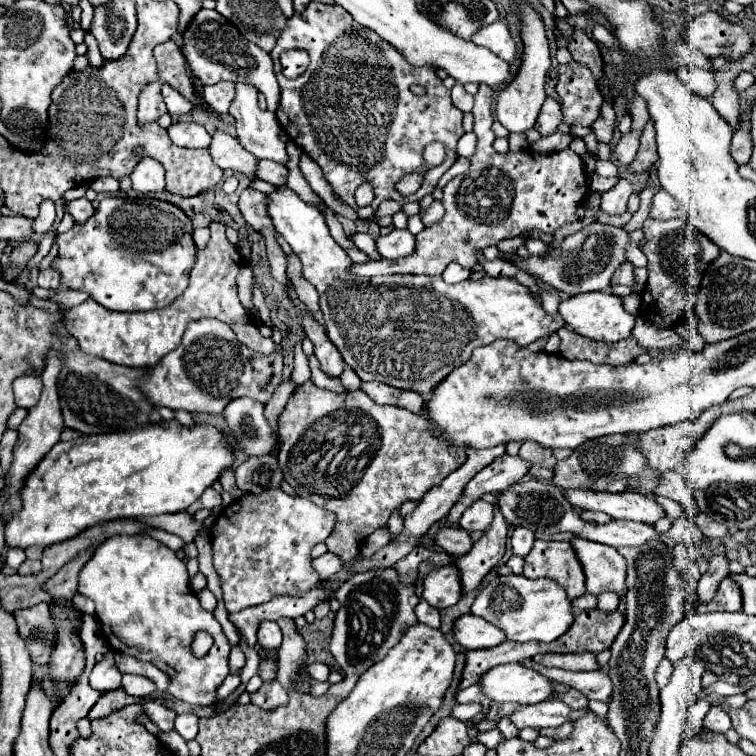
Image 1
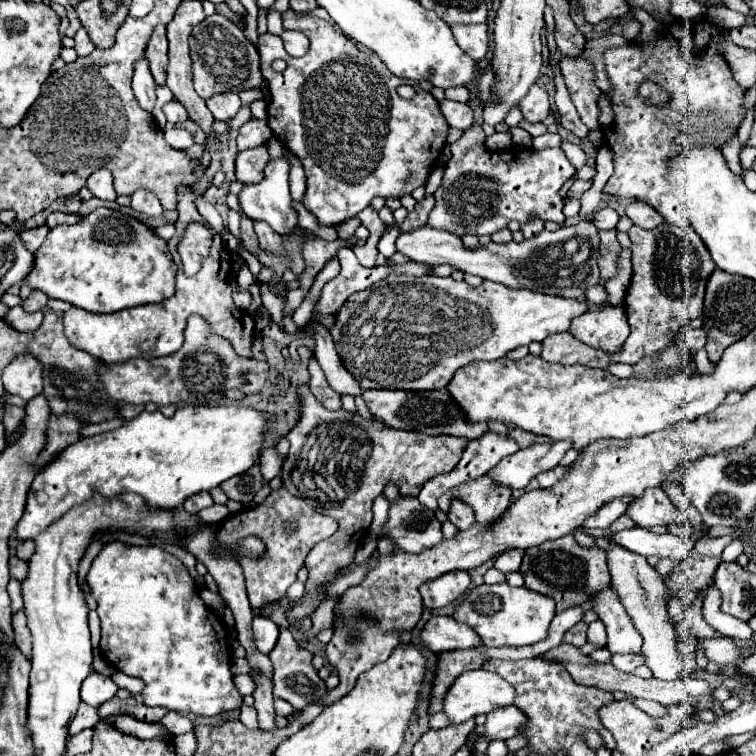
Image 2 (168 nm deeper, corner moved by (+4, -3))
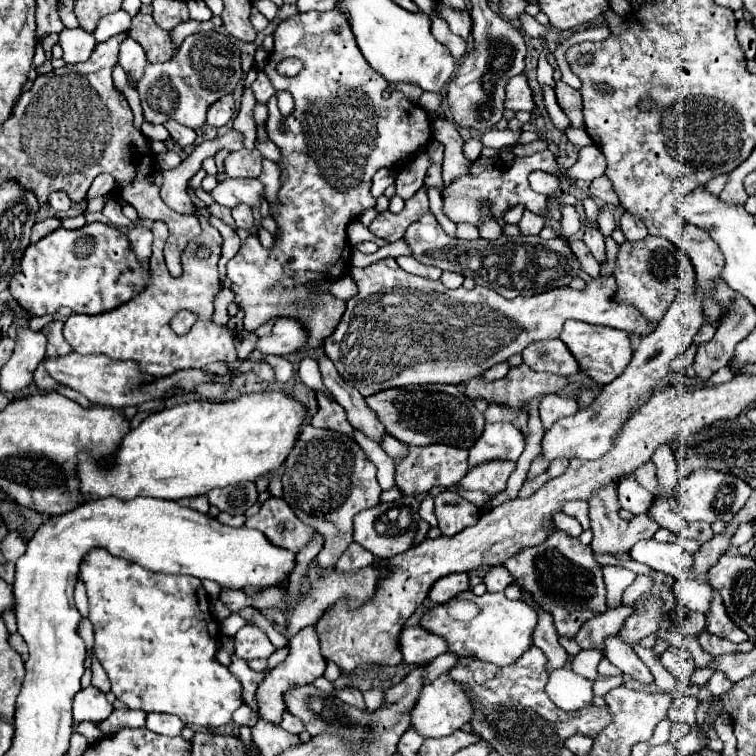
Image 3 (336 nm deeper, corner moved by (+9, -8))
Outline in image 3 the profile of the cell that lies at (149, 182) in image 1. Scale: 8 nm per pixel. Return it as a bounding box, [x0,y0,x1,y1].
[127,225,153,269]

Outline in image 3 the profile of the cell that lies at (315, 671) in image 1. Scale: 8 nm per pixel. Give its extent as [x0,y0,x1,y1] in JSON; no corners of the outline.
[257,625,325,725]

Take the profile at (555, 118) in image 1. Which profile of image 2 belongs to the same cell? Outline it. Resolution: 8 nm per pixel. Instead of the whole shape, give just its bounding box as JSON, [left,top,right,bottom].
[520,86,550,124]

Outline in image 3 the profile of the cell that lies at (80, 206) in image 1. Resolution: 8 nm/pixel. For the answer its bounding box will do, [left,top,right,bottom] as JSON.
[47,191,71,211]

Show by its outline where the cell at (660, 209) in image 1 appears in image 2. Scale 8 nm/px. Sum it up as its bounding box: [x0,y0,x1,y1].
[626,200,664,230]

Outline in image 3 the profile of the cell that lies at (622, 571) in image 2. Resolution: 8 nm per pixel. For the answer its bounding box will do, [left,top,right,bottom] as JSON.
[589,483,659,553]

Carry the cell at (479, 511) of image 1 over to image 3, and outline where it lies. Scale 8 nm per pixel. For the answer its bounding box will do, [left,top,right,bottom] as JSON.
[435,493,481,537]

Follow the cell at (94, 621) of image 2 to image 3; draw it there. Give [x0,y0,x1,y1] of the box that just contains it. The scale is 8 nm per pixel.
[75,581,87,617]

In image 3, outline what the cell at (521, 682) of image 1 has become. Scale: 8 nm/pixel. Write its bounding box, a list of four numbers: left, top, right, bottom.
[409,673,473,739]

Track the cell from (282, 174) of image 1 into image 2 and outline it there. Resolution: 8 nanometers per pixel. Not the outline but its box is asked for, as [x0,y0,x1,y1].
[236,144,268,184]

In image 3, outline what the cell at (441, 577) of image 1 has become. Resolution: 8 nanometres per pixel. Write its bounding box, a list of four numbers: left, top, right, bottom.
[429,573,469,603]

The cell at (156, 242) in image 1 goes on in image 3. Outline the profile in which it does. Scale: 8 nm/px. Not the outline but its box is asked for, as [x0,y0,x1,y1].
[9,223,149,317]

